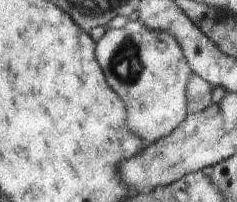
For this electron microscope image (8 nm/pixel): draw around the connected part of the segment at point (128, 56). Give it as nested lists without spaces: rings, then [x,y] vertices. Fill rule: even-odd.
[[[129,21],[120,28],[108,28],[96,42],[96,59],[104,71],[108,85],[123,99],[127,109],[127,126],[144,139],[145,145],[166,138],[187,117],[186,83],[191,66],[183,54],[183,48],[169,33],[149,29],[143,22]]]

